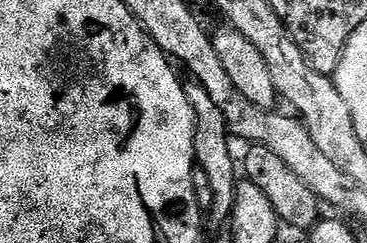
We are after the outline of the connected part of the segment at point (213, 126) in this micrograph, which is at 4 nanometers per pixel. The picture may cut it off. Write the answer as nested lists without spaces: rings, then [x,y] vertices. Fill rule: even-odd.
[[[195,81],[184,84],[185,96],[193,110],[193,157],[196,166],[205,174],[205,183],[213,194],[213,204],[207,207],[207,219],[213,223],[230,222],[233,213],[233,202],[237,196],[237,185],[239,182],[239,171],[233,168],[233,155],[229,152],[231,136],[223,121],[223,113],[219,113],[219,105],[211,101],[211,96],[203,85]]]

